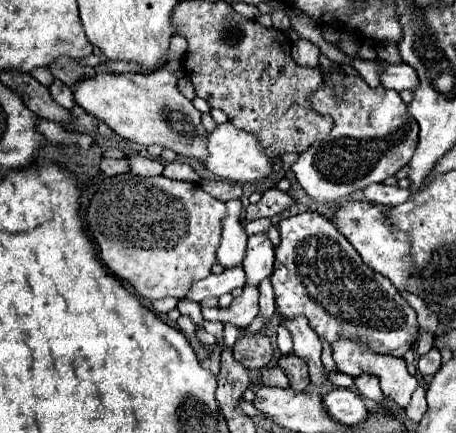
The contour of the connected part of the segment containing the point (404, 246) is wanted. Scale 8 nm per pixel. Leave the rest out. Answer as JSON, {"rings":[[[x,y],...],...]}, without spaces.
{"rings":[[[343,202],[335,210],[335,226],[355,246],[367,266],[387,276],[397,290],[405,290],[405,282],[413,266],[409,260],[403,260],[403,256],[409,256],[409,236],[395,232],[379,206],[369,202]]]}

